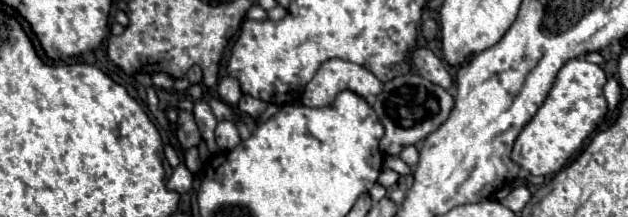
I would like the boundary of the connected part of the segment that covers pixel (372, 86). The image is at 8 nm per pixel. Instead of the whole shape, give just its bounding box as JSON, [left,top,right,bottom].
[302,59,382,107]

